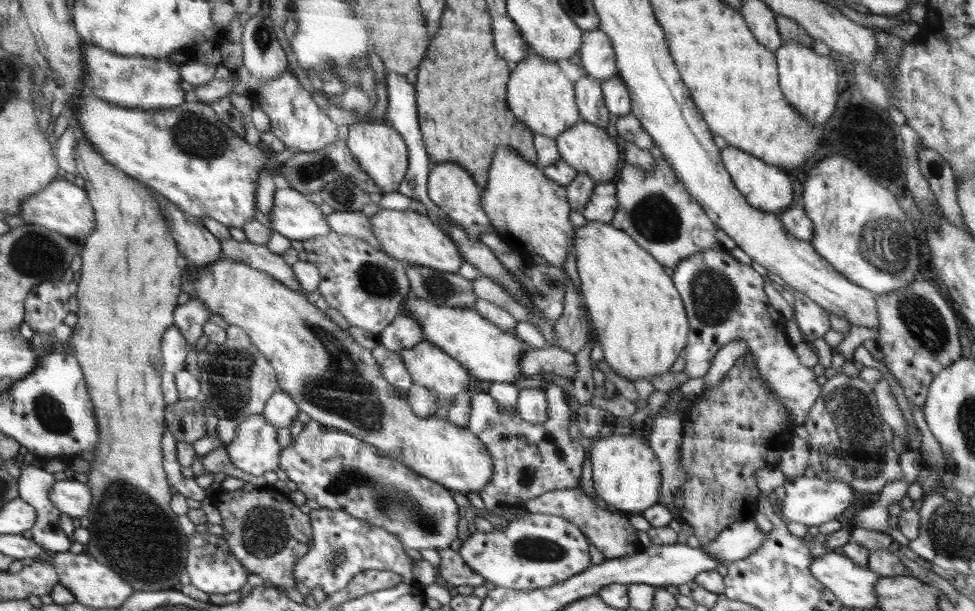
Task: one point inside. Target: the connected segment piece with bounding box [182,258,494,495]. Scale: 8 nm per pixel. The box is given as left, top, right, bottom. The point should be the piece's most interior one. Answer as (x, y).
(336, 382)

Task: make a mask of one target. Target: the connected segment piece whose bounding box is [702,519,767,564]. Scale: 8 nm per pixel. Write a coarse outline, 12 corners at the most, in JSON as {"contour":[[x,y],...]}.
{"contour":[[754,519],[728,526],[702,549],[721,564],[756,552],[766,537]]}

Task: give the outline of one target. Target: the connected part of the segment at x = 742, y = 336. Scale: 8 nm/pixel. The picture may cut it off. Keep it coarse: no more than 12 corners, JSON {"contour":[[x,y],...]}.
{"contour":[[730,251],[675,266],[688,378],[745,340],[802,425],[822,388],[784,338],[764,278]]}

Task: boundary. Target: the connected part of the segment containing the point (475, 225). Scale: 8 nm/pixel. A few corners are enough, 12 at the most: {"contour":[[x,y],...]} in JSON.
{"contour":[[456,162],[431,166],[427,193],[467,234],[497,233],[482,190]]}

